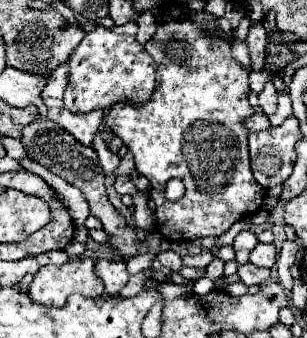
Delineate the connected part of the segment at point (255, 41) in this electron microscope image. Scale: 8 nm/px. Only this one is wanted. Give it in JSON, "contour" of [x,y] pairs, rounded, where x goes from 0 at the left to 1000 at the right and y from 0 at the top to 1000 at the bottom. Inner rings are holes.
{"contour":[[[827,65],[814,95],[808,95],[808,112],[801,112],[801,136],[814,148],[814,172],[821,172],[821,207],[860,207],[860,148],[866,148],[866,124],[873,124],[873,107],[866,107],[866,89],[847,65]]]}

